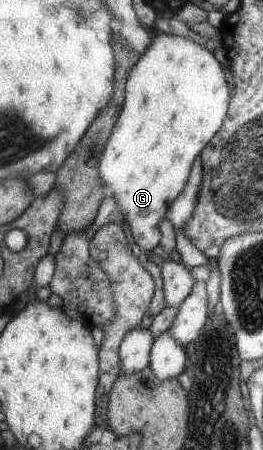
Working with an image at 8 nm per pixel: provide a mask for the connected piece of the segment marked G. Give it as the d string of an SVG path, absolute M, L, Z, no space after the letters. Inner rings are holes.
M159 33L151 40L125 80L124 104L98 161L99 177L104 188L102 193L114 197L136 244L149 254L150 260L156 266L159 266L163 259L151 255L150 252L160 243L160 222L165 218L170 202L182 190L192 161L221 128L228 114L226 106L229 106L230 99L224 70L216 62L212 52L192 39L169 33Z

